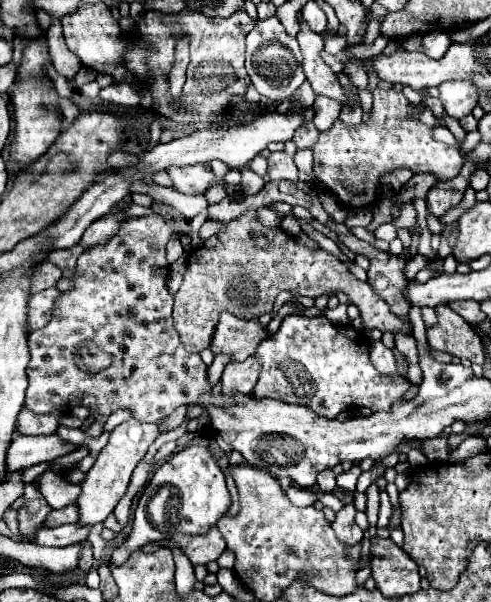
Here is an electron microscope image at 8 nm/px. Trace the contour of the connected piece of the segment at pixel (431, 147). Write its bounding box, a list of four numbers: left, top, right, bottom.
[312,89,462,207]

